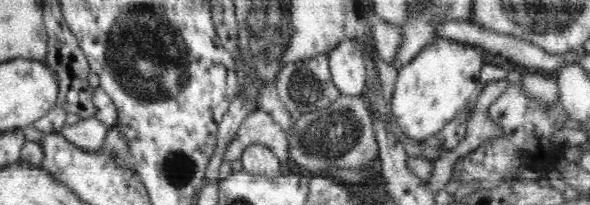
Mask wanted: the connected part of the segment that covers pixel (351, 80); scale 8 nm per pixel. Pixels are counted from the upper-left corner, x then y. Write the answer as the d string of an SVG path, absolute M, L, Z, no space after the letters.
M358 38L339 42L339 45L329 52L328 64L332 80L341 95L361 96L366 89L366 61L364 61L364 51L360 49L360 43L356 41Z

